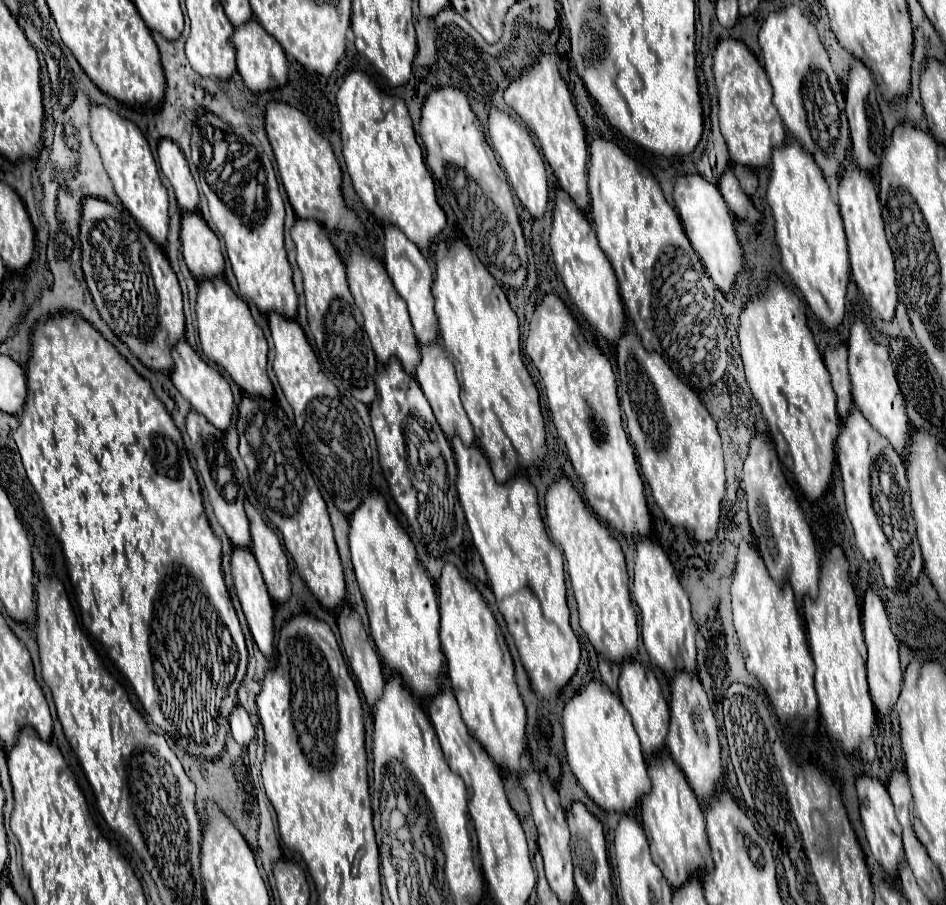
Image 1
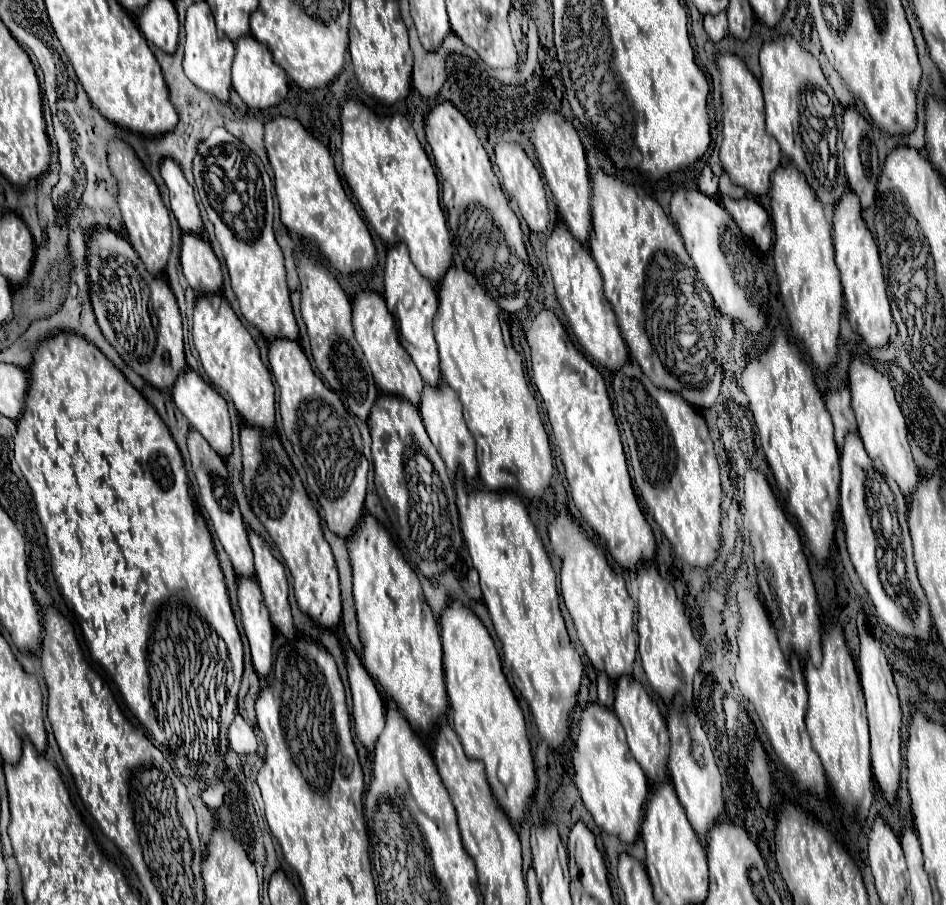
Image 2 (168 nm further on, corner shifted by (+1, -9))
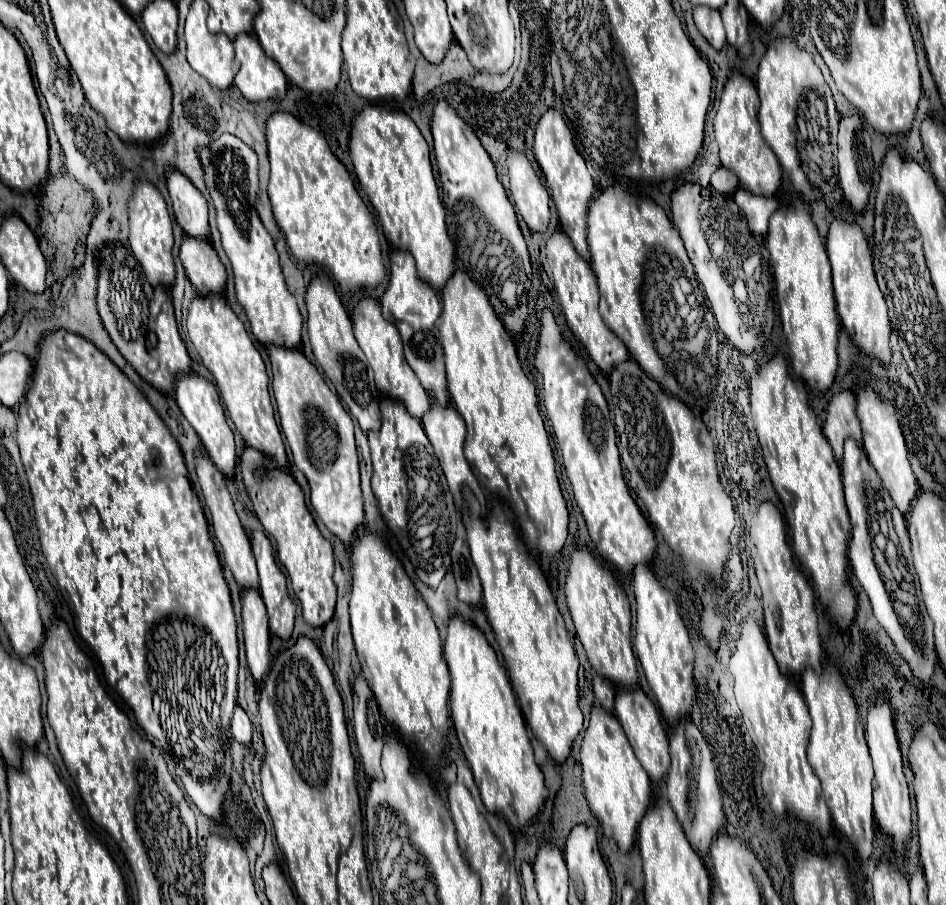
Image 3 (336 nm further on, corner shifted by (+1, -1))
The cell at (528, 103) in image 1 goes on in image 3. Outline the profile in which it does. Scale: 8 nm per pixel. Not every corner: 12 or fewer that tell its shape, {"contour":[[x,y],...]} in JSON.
{"contour":[[559,111],[533,151],[561,229],[589,261],[587,207],[597,191]]}

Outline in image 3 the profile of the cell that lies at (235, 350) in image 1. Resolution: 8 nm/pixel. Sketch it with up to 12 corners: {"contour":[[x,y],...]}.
{"contour":[[221,295],[187,331],[245,445],[287,469],[267,369]]}

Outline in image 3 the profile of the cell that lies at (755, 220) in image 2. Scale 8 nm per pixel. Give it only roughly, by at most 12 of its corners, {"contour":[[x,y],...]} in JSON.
{"contour":[[737,189],[733,197],[751,231],[765,235],[775,197]]}

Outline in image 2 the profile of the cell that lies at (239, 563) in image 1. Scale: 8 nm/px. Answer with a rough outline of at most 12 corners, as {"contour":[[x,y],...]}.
{"contour":[[237,581],[243,629],[253,667],[265,679],[273,667],[275,629],[259,585]]}

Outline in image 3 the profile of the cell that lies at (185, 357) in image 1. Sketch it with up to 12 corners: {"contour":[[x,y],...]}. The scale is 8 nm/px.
{"contour":[[179,375],[175,399],[207,455],[227,477],[235,439],[215,385]]}

